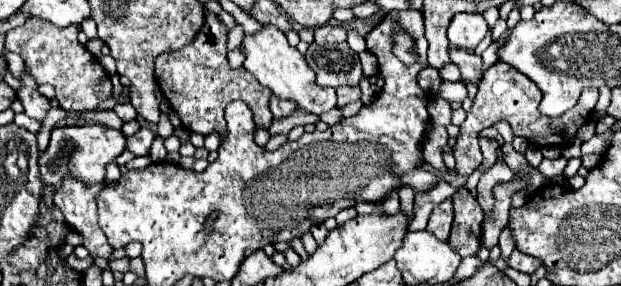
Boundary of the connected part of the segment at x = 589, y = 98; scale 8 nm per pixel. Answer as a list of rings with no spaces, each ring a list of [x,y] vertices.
[[[498,61],[490,69],[486,69],[486,75],[482,75],[482,79],[478,83],[478,95],[474,97],[474,105],[468,111],[464,123],[460,125],[456,145],[452,147],[452,155],[456,159],[454,171],[458,175],[466,175],[466,177],[474,173],[474,169],[480,165],[480,159],[482,159],[482,151],[480,151],[476,135],[488,127],[494,127],[500,121],[508,123],[516,137],[524,137],[532,145],[538,145],[538,147],[568,145],[576,137],[578,129],[590,119],[590,113],[594,111],[596,101],[598,101],[598,89],[584,89],[580,95],[580,103],[576,103],[568,113],[564,113],[562,117],[556,117],[556,119],[544,117],[538,111],[540,99],[542,99],[542,93],[536,87],[536,83],[530,81],[528,77],[524,77],[522,73],[518,73],[514,67]]]

